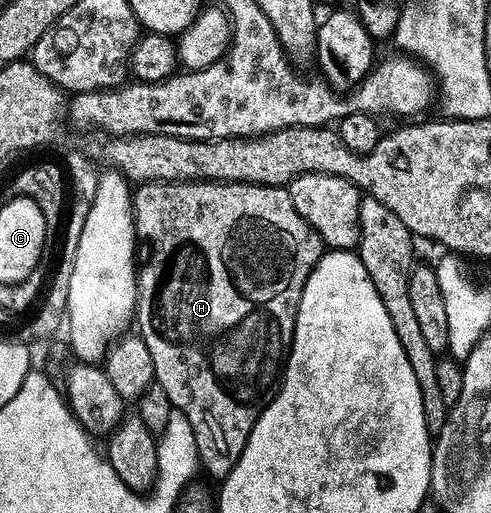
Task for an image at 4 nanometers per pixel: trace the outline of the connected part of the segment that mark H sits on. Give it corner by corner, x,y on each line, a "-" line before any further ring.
146,183
136,188
133,197
133,217
137,220
137,238
149,243
153,243
153,256
149,259
149,264
144,264
143,270
139,275
140,291
137,301
136,322
141,322
139,334
141,340
147,345
147,349
151,349
151,358
155,361
155,373
157,374
156,384
163,387
167,397
173,402
174,408
185,414
187,421
191,421
191,429
195,429
195,437
197,438
197,457
202,468
209,470
209,475
216,481
223,481
235,469
235,465
239,461
239,457
243,457
243,449
247,449
247,441
251,437
251,433
255,429
255,425
259,421
259,417
269,407
270,401
273,400
275,392
278,390
281,376
285,369
285,360
289,357
289,349
293,345
293,334
295,333
295,325
297,324
297,314
299,313
299,301
303,301
303,289
307,285
307,281
311,277
311,273
316,269
317,262
321,260
322,255
326,254
327,248
322,243
319,233
315,233
315,229
311,229
311,225
307,225
307,221
303,221
303,217
299,217
299,213
295,213
295,201
291,201
291,193
283,187
264,187
263,185
251,185
250,183

